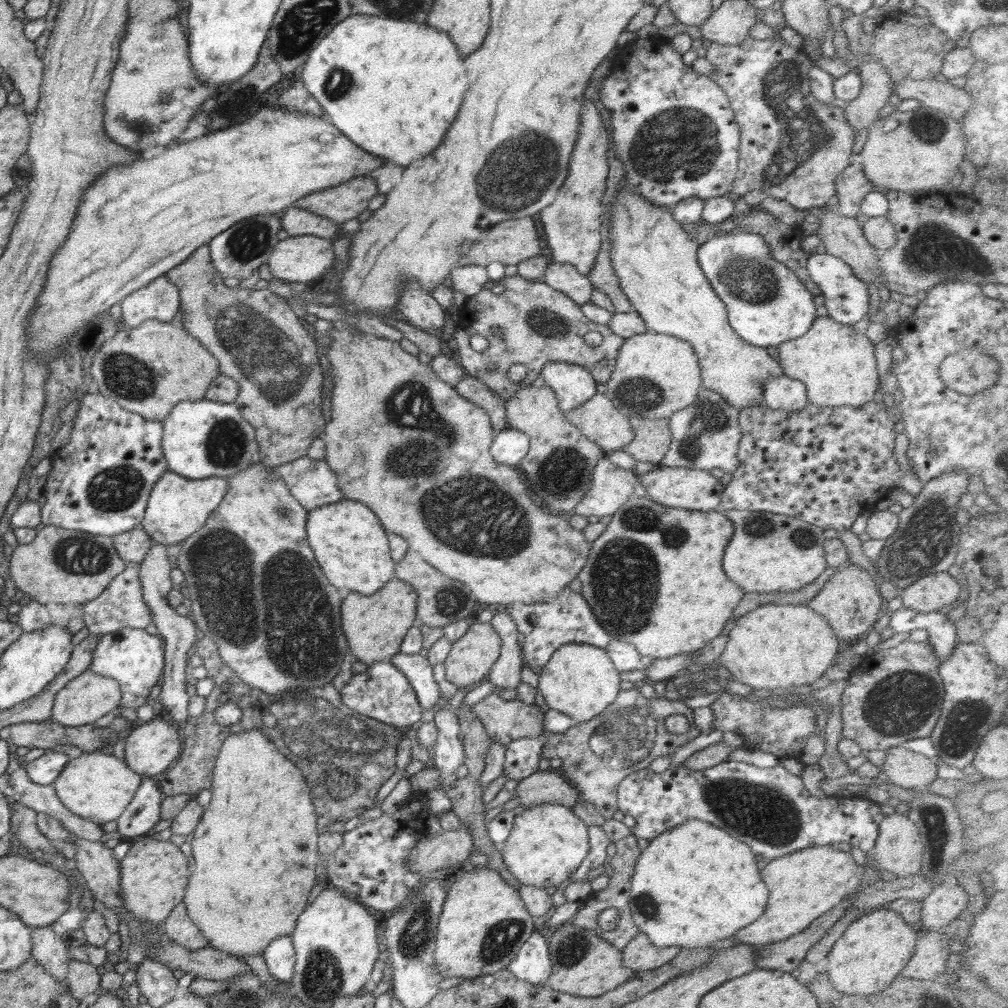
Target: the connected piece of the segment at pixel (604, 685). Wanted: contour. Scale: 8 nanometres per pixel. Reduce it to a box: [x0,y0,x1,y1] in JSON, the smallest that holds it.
[537,644,621,722]

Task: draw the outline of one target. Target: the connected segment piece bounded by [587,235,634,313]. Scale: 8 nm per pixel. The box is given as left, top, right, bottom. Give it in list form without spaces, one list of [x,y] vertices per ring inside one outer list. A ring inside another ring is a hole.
[[[604,235],[604,247],[598,251],[592,270],[587,274],[587,277],[590,279],[593,288],[605,292],[610,297],[616,313],[630,312],[634,308],[618,284],[617,276],[610,262],[610,247],[611,244],[609,244],[607,235]]]

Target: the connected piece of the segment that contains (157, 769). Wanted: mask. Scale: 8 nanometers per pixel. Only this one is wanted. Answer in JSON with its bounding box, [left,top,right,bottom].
[124,713,180,778]

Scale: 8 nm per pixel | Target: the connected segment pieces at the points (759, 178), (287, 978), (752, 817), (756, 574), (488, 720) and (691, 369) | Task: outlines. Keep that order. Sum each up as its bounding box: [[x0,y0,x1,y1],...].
[[703,31,856,209],[262,935,295,983],[614,760,885,860],[718,507,828,593],[471,692,547,748],[602,331,702,420]]

